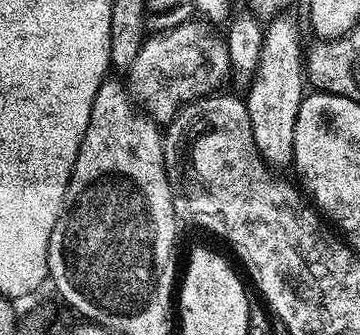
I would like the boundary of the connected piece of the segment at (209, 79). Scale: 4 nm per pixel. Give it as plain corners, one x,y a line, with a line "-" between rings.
192,19
190,21
186,21
185,23
181,23
180,25
178,25
177,27
173,27
172,29
164,29
162,31
152,32
150,36
148,36
147,40
143,42
141,51
139,52
139,54
137,54
137,59
133,59
133,63
131,64
129,70
129,76
131,76
131,81
129,80
129,88
132,97
135,98
136,102
138,102
138,104
142,106
142,108
146,110
146,112
150,114
150,116
154,118
156,122
170,123
174,121
175,116
177,116
178,113
184,112
186,106
202,98
218,94
220,90
222,90
219,88
221,88
222,85
226,83
227,76
232,76
233,70
231,68
231,59
229,55
229,47
227,46
227,38
222,32
220,32
220,30
218,33
218,31
215,29
218,28
216,28
216,26
212,24
212,22
206,19

